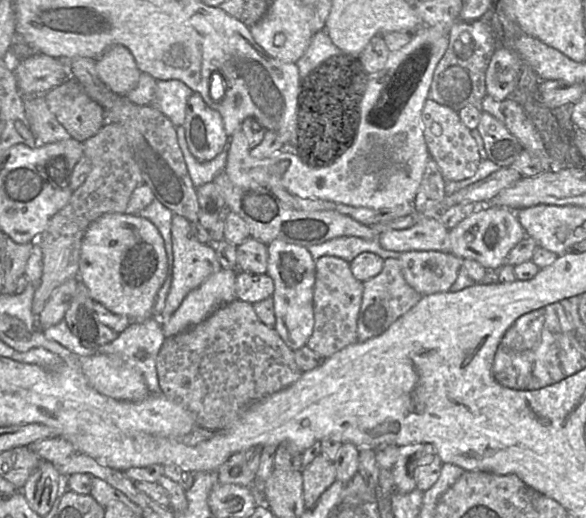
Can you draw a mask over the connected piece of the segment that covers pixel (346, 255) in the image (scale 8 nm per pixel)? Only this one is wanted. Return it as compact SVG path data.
M354 236L334 238L319 245L312 245L307 249L315 261L323 256L335 256L350 263L363 252L375 253L384 260L387 258L399 259L401 256L400 252L383 249L377 238L366 240Z

